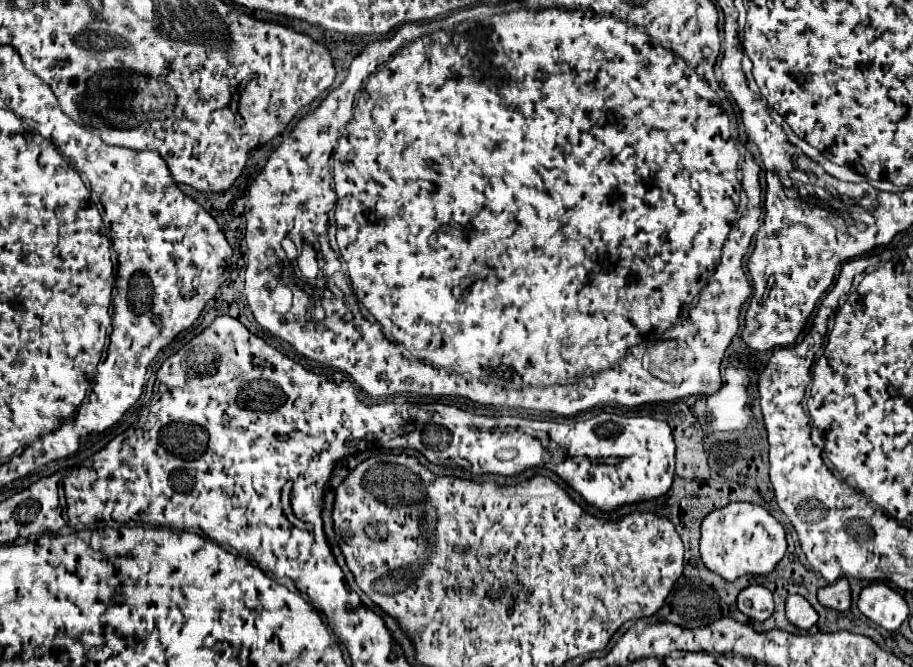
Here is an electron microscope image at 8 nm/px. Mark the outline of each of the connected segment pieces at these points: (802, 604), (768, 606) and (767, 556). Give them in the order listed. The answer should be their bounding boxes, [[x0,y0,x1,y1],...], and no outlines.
[[785,596,817,630],[737,586,773,622],[699,502,787,582]]

